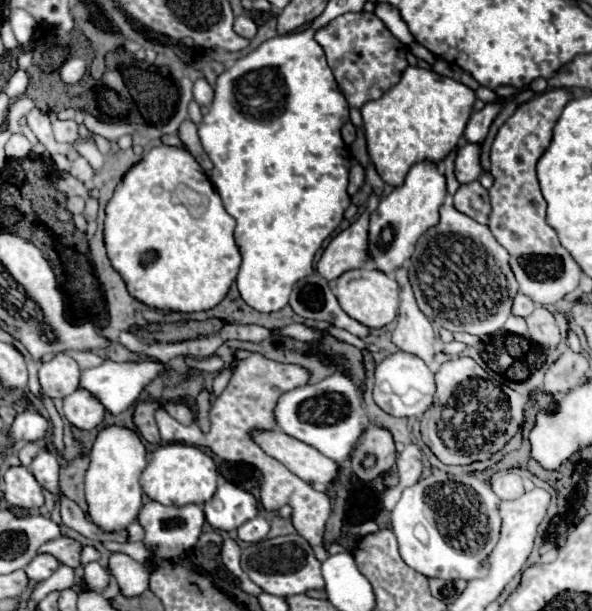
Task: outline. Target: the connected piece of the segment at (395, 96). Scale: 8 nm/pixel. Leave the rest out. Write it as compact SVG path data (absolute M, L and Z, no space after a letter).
M407 66L399 84L361 108L369 156L379 176L391 186L401 186L413 164L425 160L433 164L443 162L457 148L475 100L475 92L459 80L427 68Z

